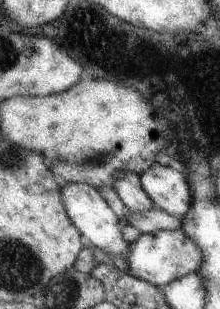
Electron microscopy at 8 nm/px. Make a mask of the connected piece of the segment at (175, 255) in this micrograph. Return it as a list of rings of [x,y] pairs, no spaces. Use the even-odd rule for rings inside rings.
[[[175,229],[151,234],[140,233],[133,242],[128,244],[123,259],[127,265],[127,274],[159,287],[187,273],[195,272],[201,265],[202,251],[195,242],[182,233],[181,229]]]

